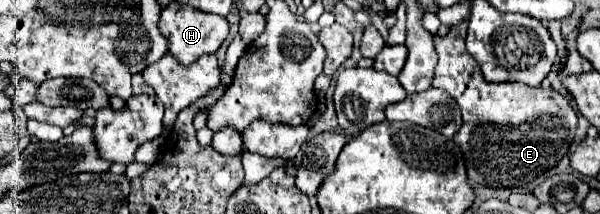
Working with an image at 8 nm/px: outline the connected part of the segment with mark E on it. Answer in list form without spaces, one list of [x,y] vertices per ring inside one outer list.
[[[467,24],[453,26],[445,38],[435,38],[439,64],[433,86],[449,92],[463,112],[463,126],[453,140],[463,150],[467,176],[473,186],[513,188],[533,182],[553,168],[569,150],[577,116],[569,100],[553,88],[529,88],[517,82],[489,84],[481,76],[477,62],[465,50]]]

